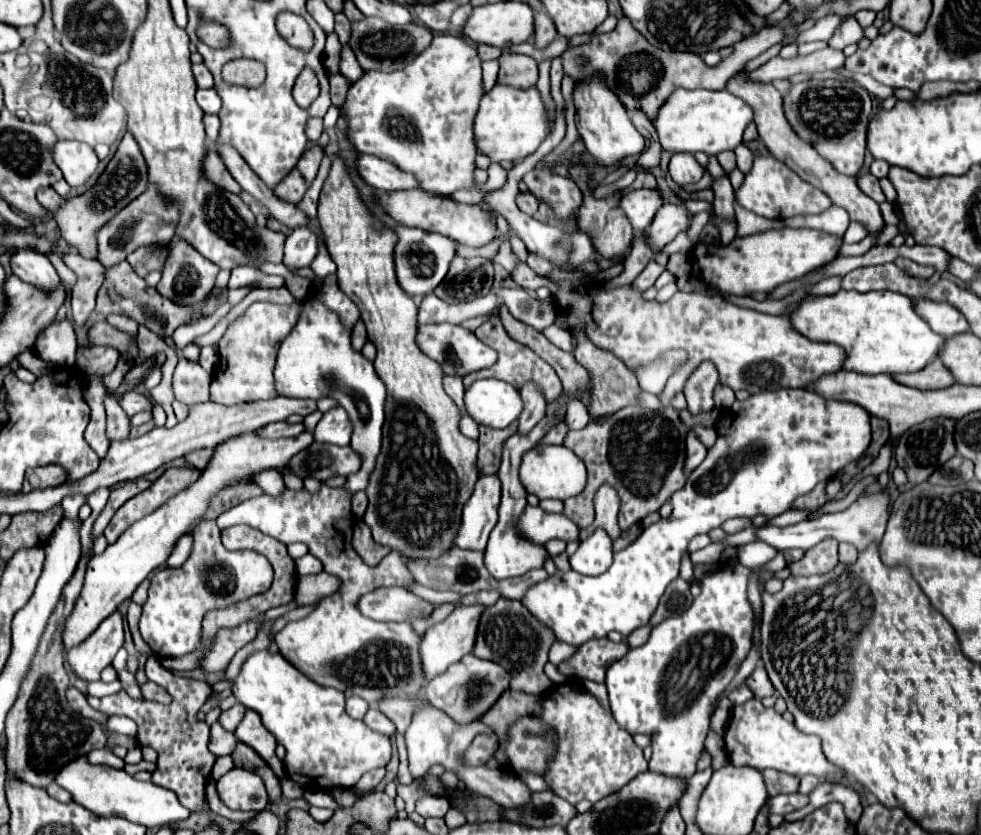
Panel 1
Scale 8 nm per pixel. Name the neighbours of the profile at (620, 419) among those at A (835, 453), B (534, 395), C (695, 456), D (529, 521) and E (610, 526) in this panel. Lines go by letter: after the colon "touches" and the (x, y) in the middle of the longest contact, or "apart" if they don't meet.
A: touches (679, 488)
B: apart
C: touches (685, 453)
D: touches (571, 519)
E: touches (593, 505)

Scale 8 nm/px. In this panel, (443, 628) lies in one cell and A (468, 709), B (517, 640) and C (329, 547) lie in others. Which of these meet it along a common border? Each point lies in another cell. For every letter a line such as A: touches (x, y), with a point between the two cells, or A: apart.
A: touches (448, 667)
B: touches (476, 629)
C: touches (420, 661)

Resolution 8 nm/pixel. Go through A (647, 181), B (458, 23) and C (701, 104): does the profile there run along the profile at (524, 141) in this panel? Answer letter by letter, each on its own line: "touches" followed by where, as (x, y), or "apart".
A: apart
B: apart
C: apart

